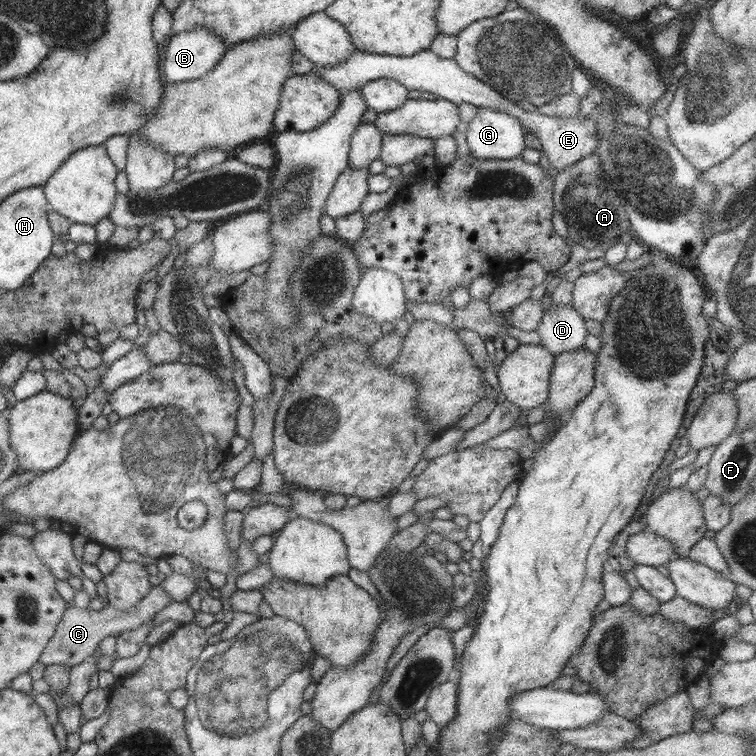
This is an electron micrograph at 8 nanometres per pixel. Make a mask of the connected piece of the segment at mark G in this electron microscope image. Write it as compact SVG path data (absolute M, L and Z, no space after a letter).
M480 107L465 132L470 154L480 160L520 157L527 148L522 127L512 115Z

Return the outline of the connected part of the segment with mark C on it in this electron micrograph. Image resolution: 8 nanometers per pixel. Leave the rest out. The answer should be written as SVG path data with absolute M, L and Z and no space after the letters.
M156 586L150 588L150 593L141 600L140 604L136 606L135 610L130 612L122 612L118 608L114 608L110 605L103 610L94 611L90 609L80 609L76 607L68 608L58 628L52 636L52 639L48 642L44 653L42 654L40 662L42 664L63 664L76 666L87 660L98 649L98 645L108 636L118 636L121 632L134 630L144 623L154 619L154 616L163 610L168 604L172 602L170 595L162 589L162 586Z

